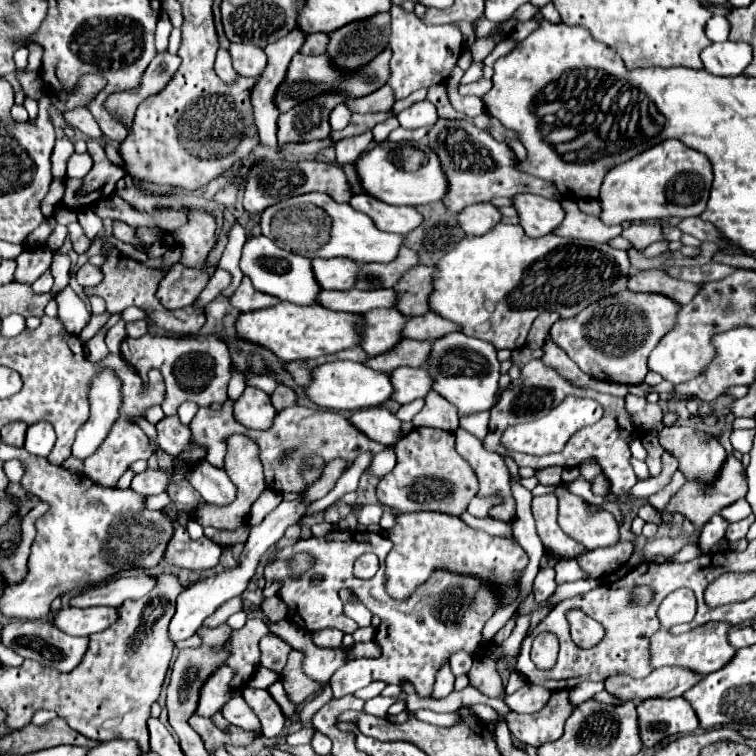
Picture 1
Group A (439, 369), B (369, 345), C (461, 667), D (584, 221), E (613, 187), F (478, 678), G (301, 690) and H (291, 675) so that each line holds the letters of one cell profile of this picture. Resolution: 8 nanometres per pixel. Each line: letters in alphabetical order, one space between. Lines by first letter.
A
B
C
D
E
F
G H

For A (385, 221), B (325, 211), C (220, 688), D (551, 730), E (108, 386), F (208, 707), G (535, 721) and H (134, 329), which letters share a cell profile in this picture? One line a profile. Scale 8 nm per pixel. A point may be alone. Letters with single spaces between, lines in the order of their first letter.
A
B
C F
D G
E
H

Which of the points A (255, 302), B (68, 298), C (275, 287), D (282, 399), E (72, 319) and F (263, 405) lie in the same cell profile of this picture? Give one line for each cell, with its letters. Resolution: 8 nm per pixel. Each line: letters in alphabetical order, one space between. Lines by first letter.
A
B E
C
D
F

